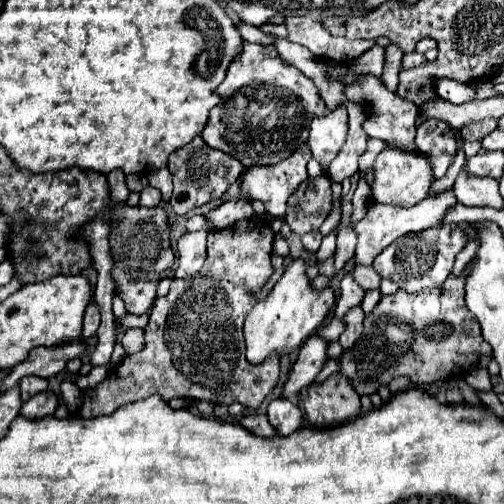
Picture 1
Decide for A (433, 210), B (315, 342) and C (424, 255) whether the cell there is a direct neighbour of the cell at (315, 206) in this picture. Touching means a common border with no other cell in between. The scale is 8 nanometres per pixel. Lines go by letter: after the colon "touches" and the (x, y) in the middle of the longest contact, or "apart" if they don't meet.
A: apart
B: apart
C: apart

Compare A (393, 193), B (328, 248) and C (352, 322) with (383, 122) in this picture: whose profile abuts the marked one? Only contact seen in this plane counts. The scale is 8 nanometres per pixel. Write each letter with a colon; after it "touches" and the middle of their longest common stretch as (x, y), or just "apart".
A: touches (404, 150)
B: apart
C: apart

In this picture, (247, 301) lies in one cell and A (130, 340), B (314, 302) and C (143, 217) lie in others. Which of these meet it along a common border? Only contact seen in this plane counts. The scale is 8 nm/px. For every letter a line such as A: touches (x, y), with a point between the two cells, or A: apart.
A: touches (143, 344)
B: touches (244, 343)
C: touches (152, 305)

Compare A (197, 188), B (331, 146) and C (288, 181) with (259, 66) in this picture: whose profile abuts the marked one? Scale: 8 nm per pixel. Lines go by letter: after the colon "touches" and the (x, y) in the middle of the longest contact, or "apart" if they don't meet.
A: touches (207, 144)
B: touches (311, 122)
C: touches (278, 161)

